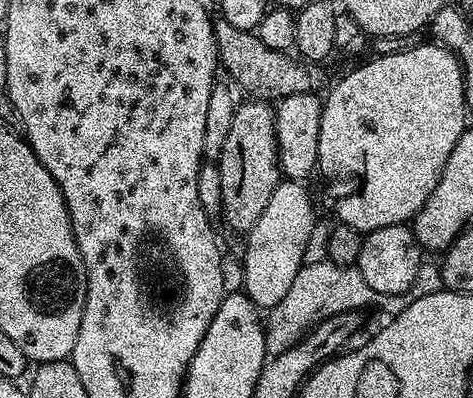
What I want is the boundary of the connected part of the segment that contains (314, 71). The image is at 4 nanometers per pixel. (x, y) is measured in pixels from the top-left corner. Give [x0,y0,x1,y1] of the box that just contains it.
[214,17,324,101]

